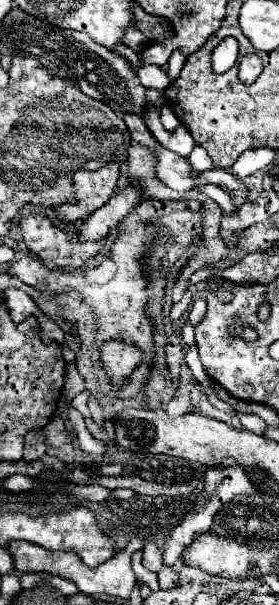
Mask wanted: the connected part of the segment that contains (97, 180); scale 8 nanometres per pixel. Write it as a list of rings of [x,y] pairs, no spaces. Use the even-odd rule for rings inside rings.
[[[118,163],[106,165],[96,171],[78,171],[74,175],[74,187],[76,187],[76,205],[60,205],[60,219],[64,223],[74,223],[76,219],[82,219],[86,213],[100,209],[108,203],[116,189],[116,181],[120,175]]]

